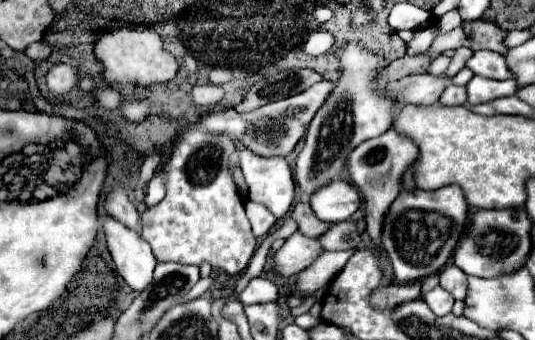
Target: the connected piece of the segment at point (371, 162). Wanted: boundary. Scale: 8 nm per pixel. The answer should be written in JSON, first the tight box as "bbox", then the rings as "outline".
{"bbox":[347,127,417,247],"outline":[[[391,127],[389,131],[385,131],[379,137],[367,139],[363,141],[359,147],[355,147],[349,157],[347,157],[347,173],[349,179],[353,181],[353,185],[359,189],[363,201],[365,201],[365,221],[367,221],[367,233],[373,239],[375,247],[381,247],[379,243],[379,231],[381,231],[381,221],[383,221],[383,211],[387,211],[387,207],[395,201],[395,197],[399,195],[401,189],[401,179],[403,179],[403,171],[411,165],[411,161],[417,159],[417,147],[395,133],[395,129]]]}

